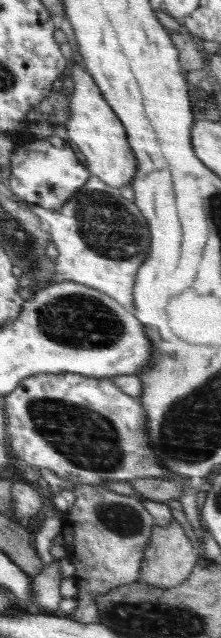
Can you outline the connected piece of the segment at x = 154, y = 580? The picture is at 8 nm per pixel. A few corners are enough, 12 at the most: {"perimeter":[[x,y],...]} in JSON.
{"perimeter":[[173,519],[153,527],[139,581],[178,587],[199,558]]}

